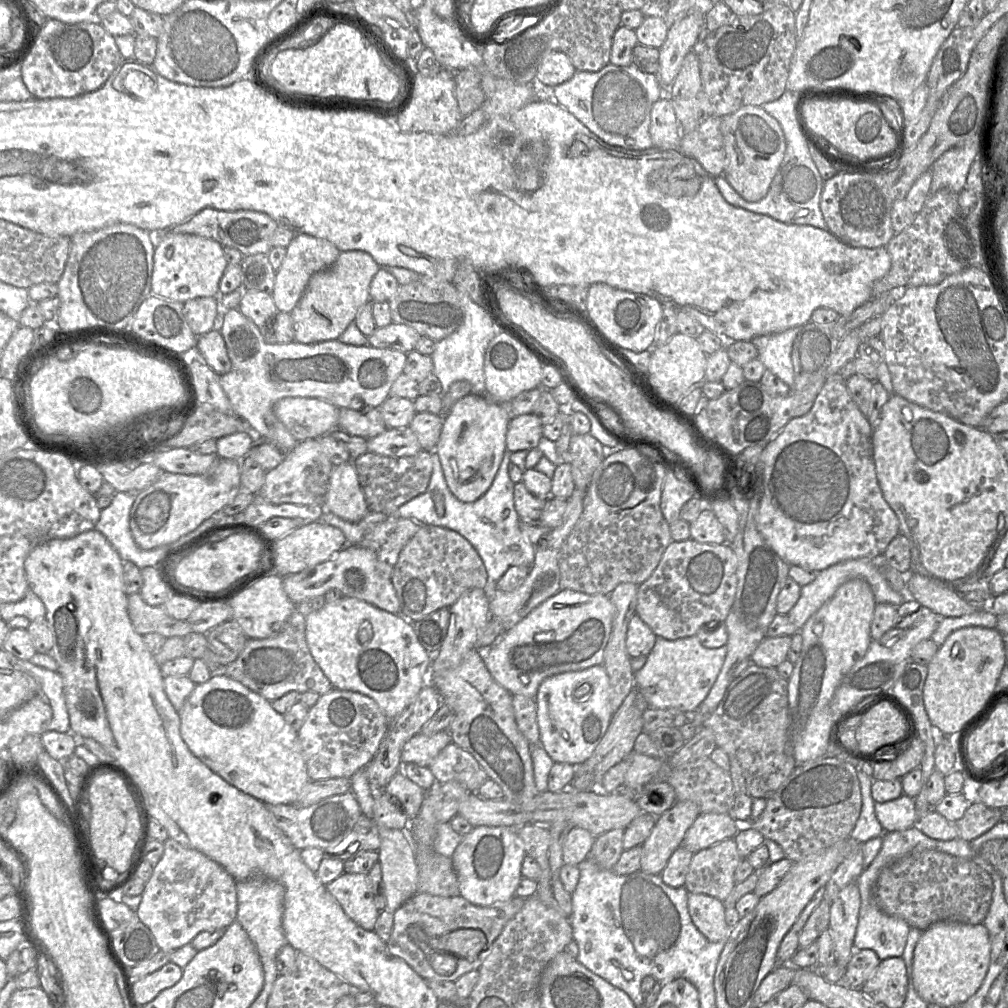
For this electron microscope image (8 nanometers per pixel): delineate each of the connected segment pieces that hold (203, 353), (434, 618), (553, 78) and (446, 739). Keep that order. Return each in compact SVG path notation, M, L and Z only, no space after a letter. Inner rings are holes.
M211 330L198 336L196 353L220 376L231 369L226 344L219 330Z
M448 607L432 612L420 620L410 621L418 641L429 655L436 655L446 637L450 619Z
M553 51L542 58L536 78L545 85L556 86L572 78L576 68L563 52Z
M447 730L436 732L430 736L417 733L404 745L401 761L403 764L414 763L418 766L428 767L440 751L450 743L452 743L452 737Z

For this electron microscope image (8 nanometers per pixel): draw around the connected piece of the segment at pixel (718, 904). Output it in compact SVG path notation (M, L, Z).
M688 894L688 910L693 924L710 942L727 940L730 927L725 921L722 901L705 894Z

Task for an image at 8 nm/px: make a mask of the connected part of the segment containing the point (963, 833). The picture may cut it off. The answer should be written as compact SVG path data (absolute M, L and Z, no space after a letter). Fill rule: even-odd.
M972 801L964 816L956 821L958 837L971 842L1001 821L1001 809L990 808L981 801Z

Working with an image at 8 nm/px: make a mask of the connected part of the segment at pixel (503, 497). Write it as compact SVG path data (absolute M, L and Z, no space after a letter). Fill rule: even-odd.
M506 449L501 461L502 467L497 473L494 485L490 486L488 491L477 499L477 503L466 505L460 504L447 492L448 490L443 482L444 476L441 475L443 469L439 456L434 451L434 455L431 455L432 474L426 491L404 503L392 515L409 518L418 524L439 526L459 533L470 542L479 554L490 584L496 584L512 566L531 567L534 563L536 548L525 538L519 527L521 520L514 505L514 483L508 474L511 453ZM434 492L441 493L444 497L443 515L439 515L436 511L432 499Z

